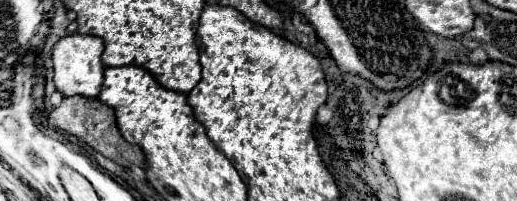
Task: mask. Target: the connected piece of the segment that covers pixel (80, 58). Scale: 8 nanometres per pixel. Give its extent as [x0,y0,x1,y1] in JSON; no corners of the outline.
[53,34,105,98]

